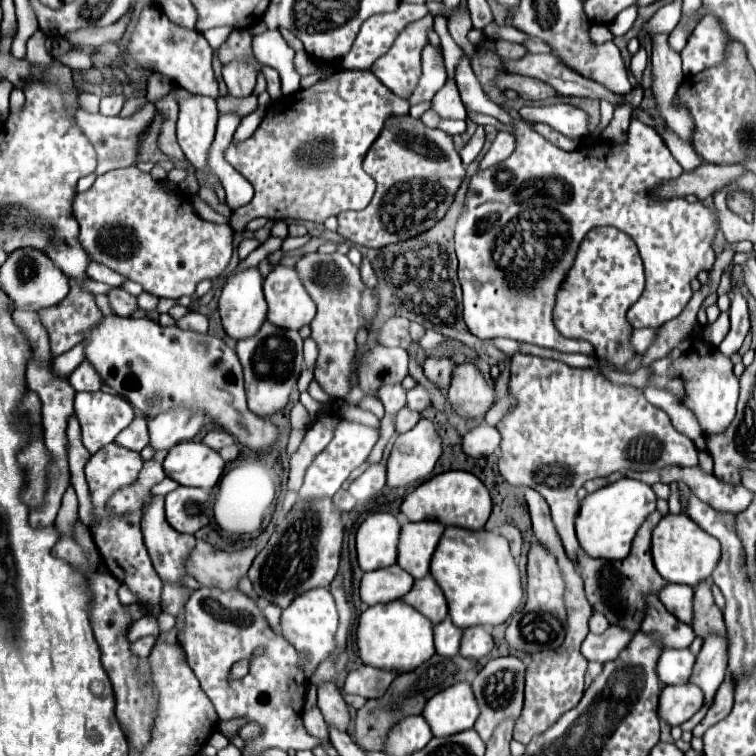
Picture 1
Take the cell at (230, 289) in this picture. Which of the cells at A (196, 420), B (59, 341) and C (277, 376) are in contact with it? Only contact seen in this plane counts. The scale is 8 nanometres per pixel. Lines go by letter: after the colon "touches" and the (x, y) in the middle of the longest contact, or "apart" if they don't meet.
A: apart
B: apart
C: touches (253, 335)

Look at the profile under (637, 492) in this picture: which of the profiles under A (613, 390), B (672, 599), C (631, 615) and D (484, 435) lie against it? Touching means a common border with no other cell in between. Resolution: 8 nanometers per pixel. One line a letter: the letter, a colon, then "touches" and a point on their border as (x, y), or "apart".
A: touches (574, 527)
B: apart
C: touches (630, 547)
D: apart

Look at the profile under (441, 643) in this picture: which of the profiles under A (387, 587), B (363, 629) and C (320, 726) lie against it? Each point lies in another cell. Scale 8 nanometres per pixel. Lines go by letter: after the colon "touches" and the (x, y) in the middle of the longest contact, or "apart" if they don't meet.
A: apart
B: touches (433, 639)
C: apart

